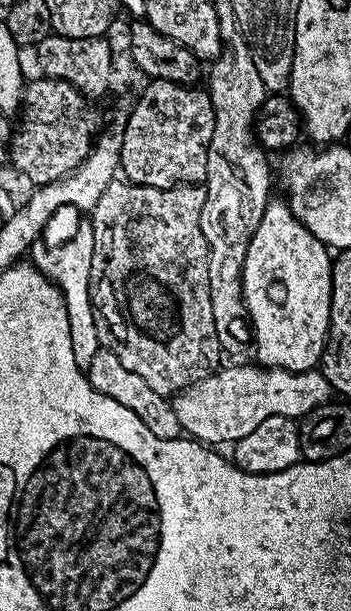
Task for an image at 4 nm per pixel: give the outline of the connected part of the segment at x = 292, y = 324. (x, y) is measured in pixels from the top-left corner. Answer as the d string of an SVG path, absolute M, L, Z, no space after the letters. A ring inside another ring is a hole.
M271 201L263 213L263 221L249 238L245 265L241 273L244 310L249 311L257 330L257 359L262 367L282 367L288 371L311 371L322 362L329 338L329 314L333 300L333 259L330 248L320 243L293 216L288 202Z

